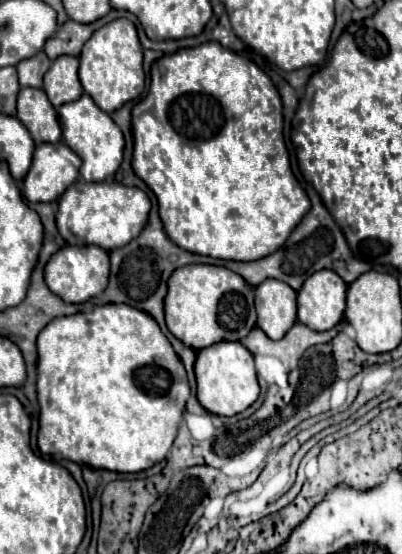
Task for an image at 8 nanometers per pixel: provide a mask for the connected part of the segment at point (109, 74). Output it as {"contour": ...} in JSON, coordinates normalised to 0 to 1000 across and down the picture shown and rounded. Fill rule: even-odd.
{"contour":[[[296,32],[256,51],[246,51],[221,76],[206,83],[197,101],[197,144],[206,162],[236,181],[236,188],[281,206],[306,188],[346,177],[361,162],[361,130],[356,130],[356,87],[341,69],[341,51],[326,36]]]}

